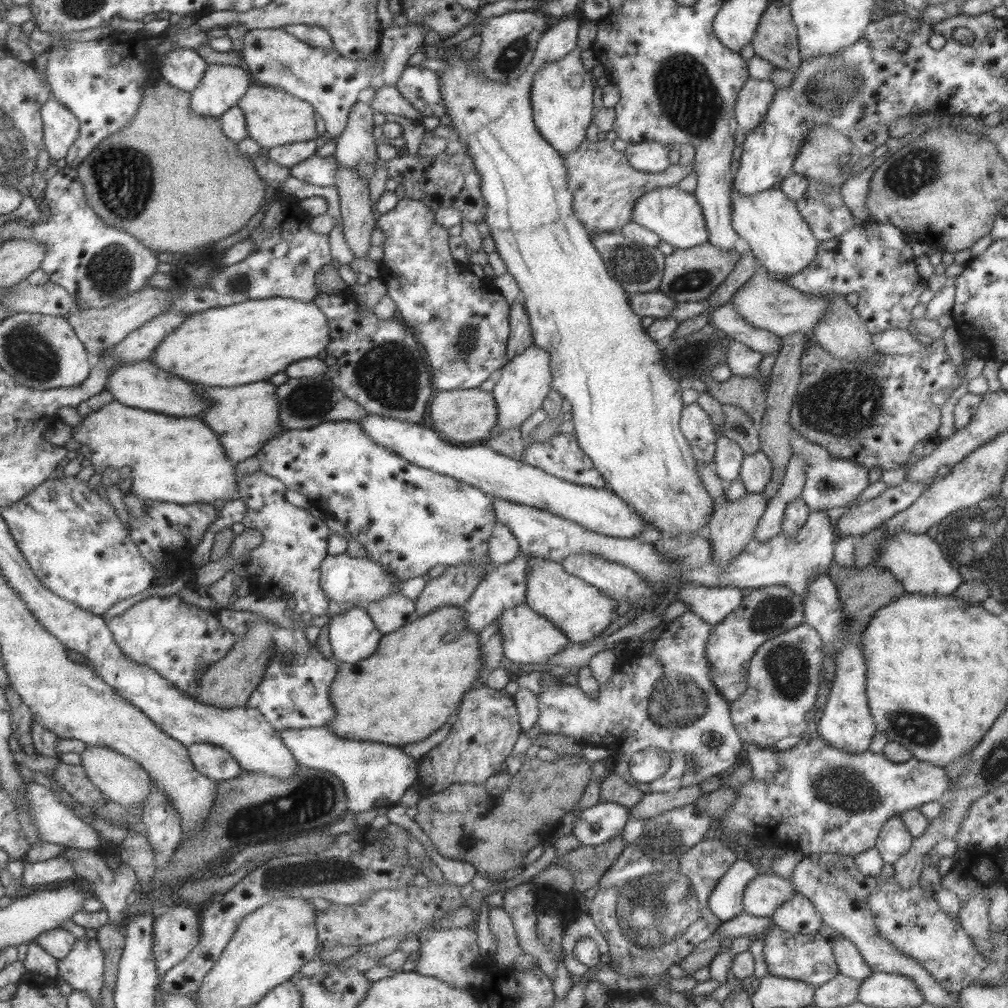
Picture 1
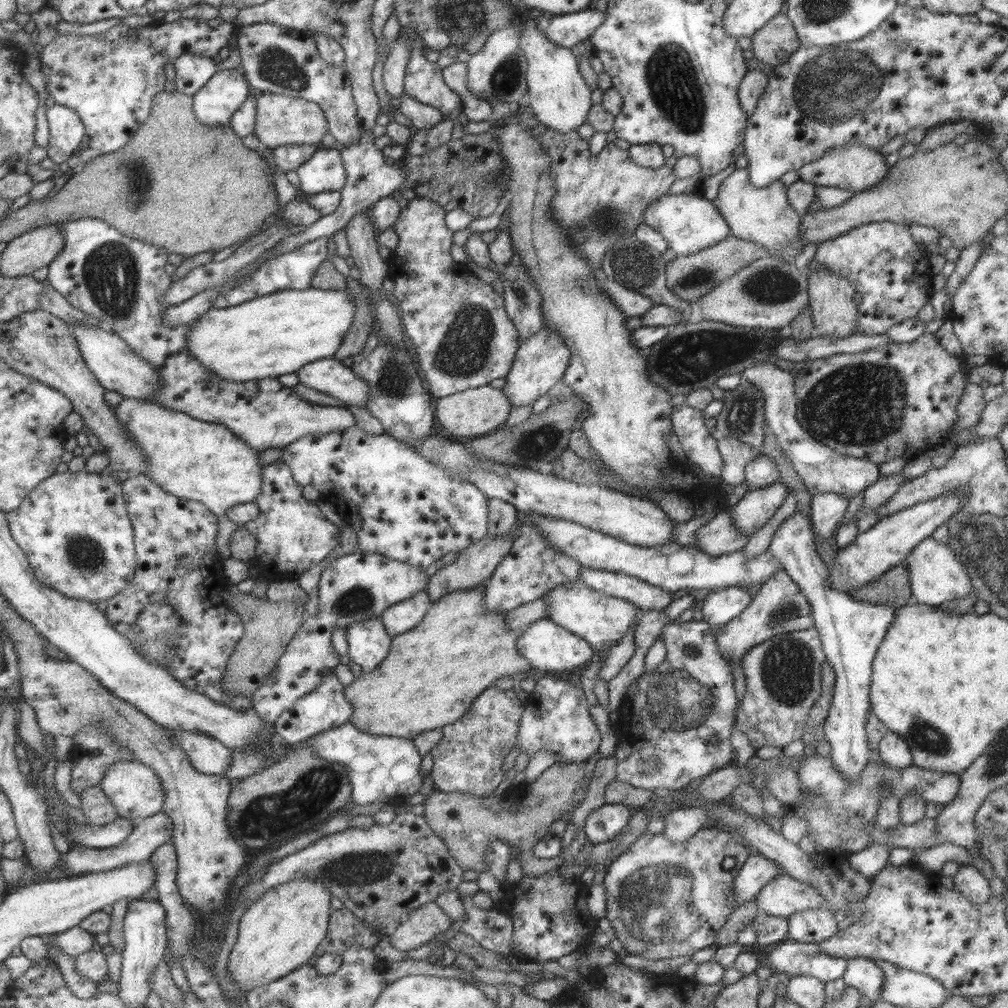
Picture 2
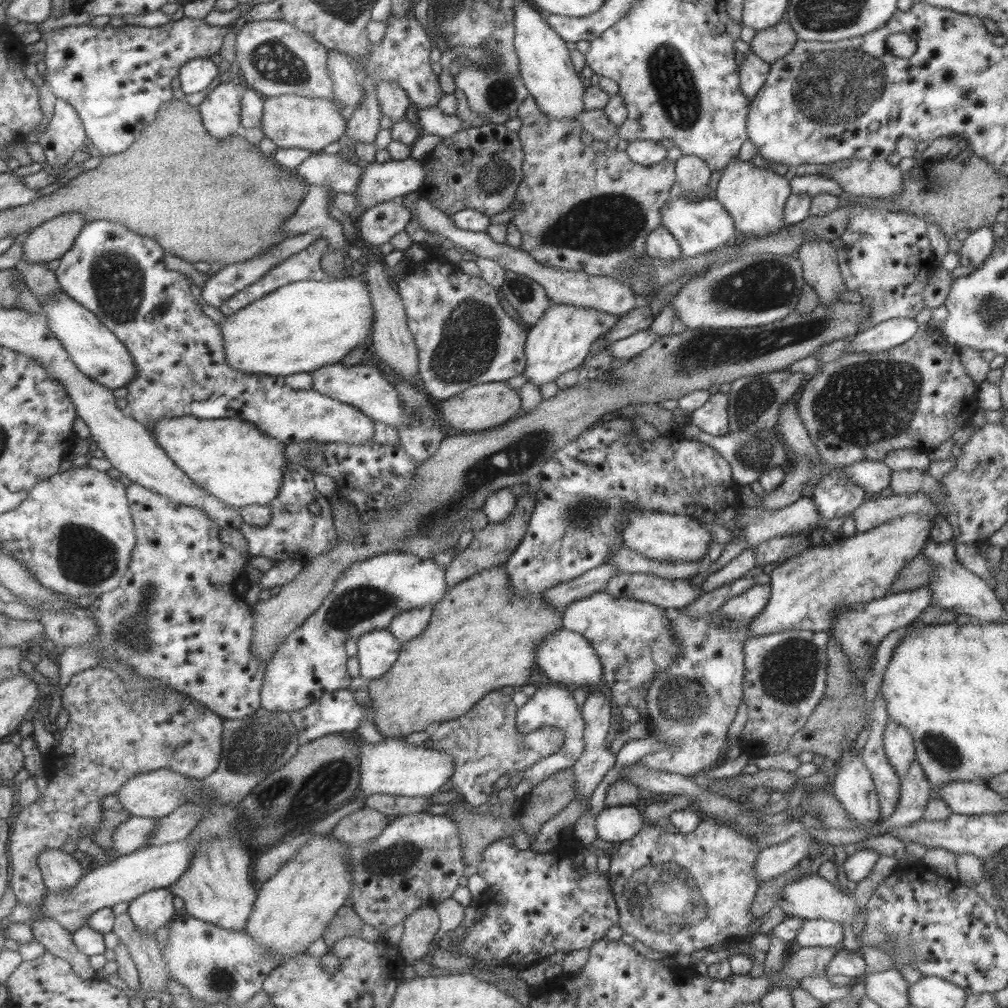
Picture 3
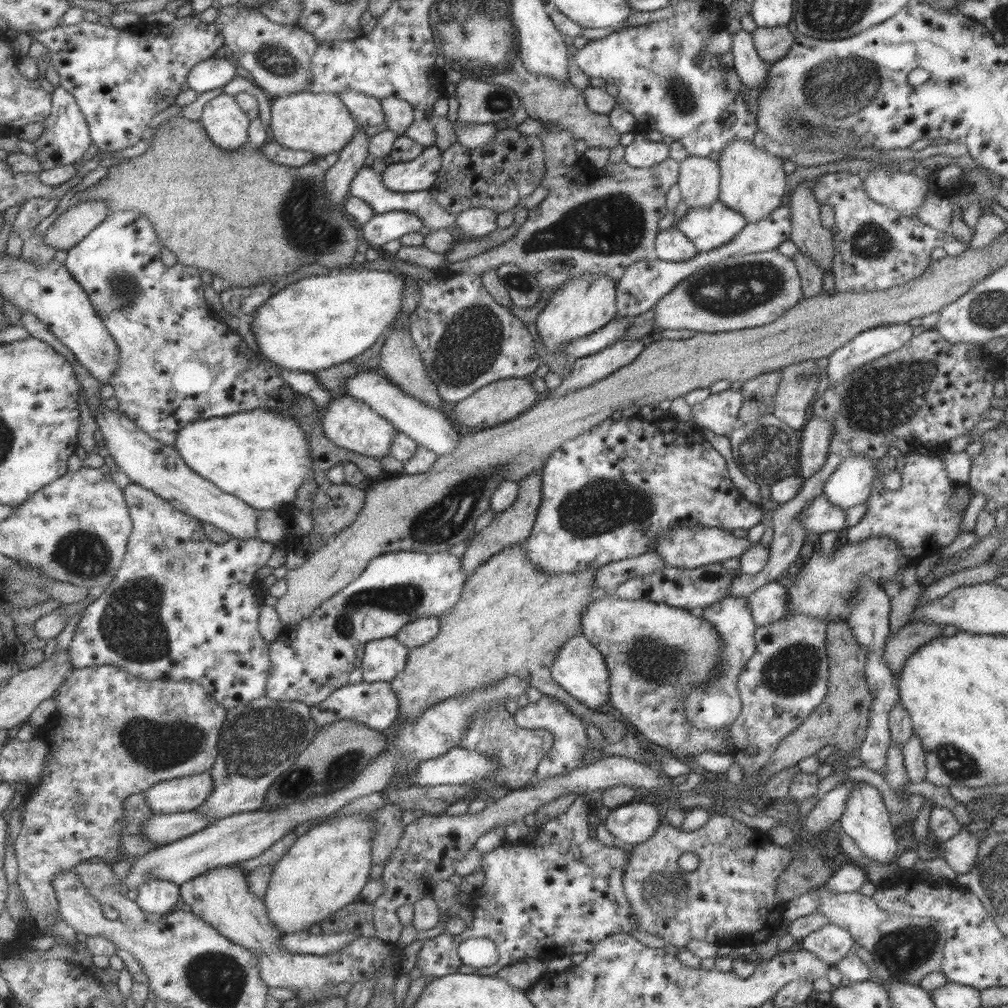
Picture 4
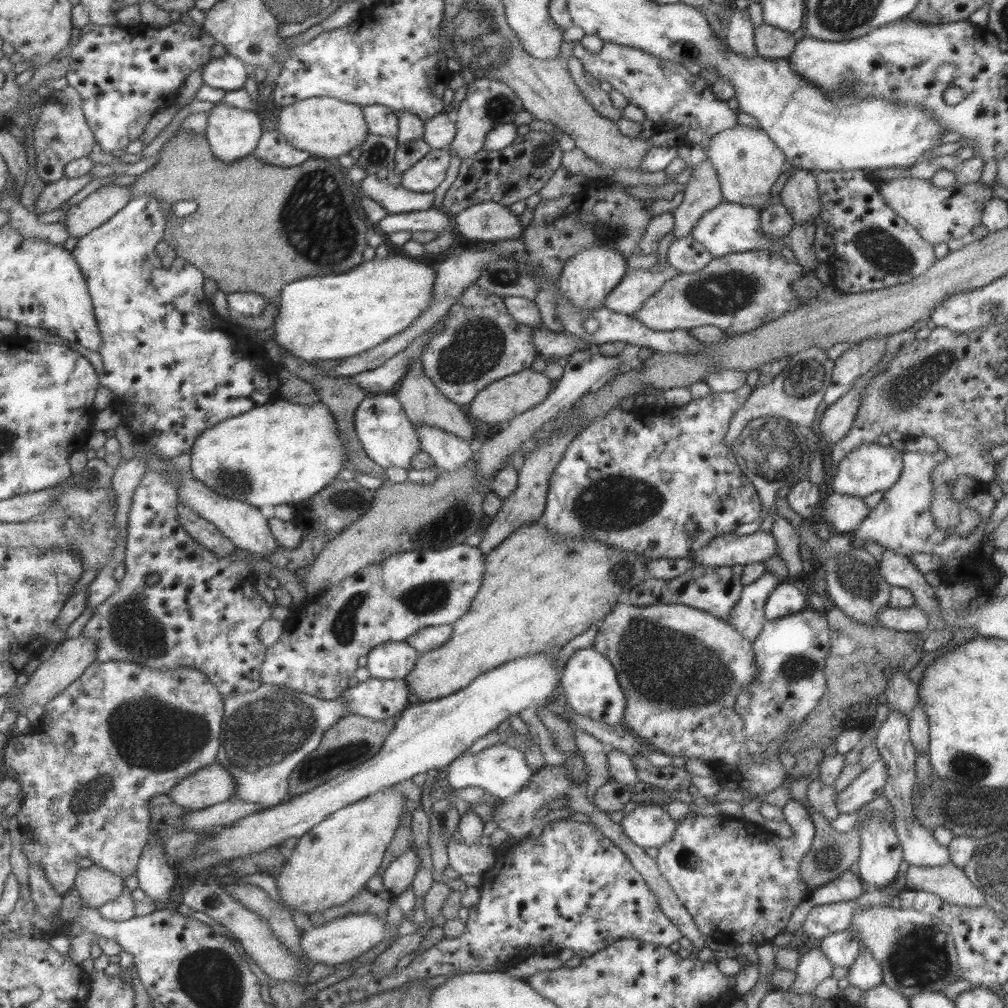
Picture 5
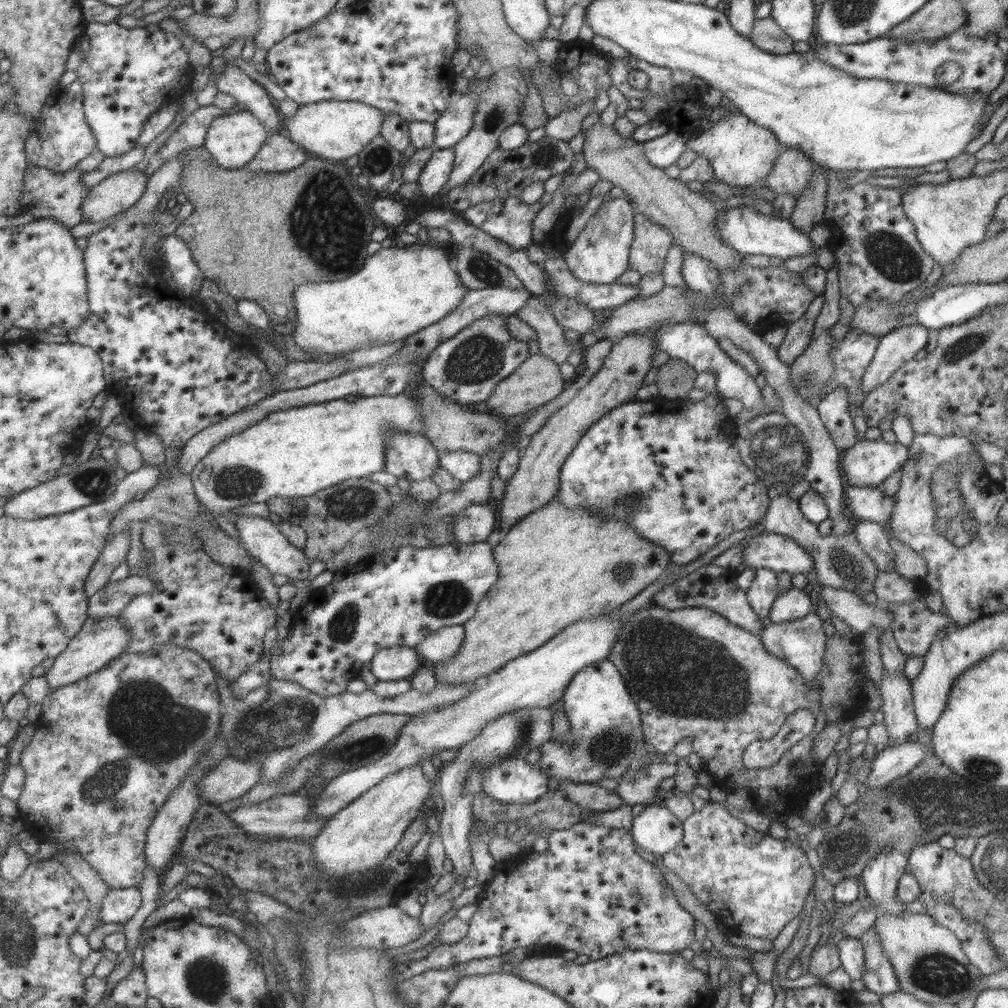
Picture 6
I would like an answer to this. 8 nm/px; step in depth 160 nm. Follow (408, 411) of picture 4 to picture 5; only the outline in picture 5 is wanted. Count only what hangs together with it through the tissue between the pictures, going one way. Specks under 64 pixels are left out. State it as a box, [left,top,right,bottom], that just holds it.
[414,426,474,470]

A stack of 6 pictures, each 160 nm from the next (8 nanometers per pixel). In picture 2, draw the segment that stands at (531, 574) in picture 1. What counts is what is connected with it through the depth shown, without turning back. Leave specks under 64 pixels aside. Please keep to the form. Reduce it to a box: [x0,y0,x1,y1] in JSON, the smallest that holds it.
[543,578,636,651]

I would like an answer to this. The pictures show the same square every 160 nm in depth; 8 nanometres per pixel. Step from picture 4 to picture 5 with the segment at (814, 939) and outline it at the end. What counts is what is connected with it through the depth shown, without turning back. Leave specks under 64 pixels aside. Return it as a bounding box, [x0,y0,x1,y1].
[817,929,859,969]

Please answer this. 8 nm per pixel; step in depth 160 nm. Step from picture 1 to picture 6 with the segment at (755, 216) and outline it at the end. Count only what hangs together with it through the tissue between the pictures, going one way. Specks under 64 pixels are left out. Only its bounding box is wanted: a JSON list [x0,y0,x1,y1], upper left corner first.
[686,112,782,188]

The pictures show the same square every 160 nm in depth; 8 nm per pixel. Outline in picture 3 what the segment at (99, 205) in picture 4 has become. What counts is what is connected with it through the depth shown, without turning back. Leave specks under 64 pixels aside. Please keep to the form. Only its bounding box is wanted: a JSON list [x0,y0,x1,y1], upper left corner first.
[21,212,85,262]

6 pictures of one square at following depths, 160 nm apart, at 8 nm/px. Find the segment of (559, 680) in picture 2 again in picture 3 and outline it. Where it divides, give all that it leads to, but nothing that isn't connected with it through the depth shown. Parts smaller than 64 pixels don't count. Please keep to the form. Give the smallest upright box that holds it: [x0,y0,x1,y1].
[514,682,584,784]

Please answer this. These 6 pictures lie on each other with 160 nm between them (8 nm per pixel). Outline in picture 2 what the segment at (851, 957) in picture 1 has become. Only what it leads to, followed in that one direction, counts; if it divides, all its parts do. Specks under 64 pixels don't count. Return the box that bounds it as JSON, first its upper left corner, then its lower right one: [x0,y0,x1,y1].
[842,957,882,1003]

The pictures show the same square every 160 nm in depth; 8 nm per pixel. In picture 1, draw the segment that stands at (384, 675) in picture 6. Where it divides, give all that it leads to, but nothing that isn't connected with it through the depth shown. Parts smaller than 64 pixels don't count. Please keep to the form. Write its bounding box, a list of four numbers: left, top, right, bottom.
[327,606,382,663]

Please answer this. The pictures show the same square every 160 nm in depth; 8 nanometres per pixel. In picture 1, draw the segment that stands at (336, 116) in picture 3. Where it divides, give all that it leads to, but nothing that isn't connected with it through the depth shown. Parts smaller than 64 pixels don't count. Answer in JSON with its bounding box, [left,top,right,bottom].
[236,81,317,149]

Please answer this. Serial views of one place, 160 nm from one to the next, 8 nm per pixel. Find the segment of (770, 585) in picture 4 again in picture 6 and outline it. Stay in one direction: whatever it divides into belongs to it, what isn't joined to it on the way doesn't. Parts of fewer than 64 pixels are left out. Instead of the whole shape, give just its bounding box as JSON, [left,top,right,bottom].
[768,587,813,622]

